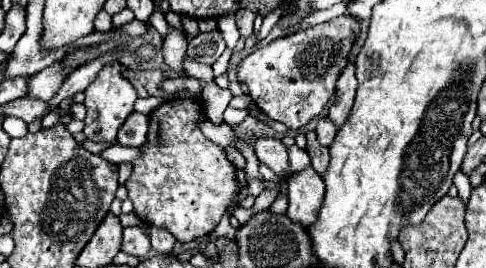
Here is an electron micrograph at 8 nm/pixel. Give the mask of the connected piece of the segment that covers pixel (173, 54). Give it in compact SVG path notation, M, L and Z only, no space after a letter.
M168 26L168 34L164 36L164 46L162 46L162 52L164 52L164 60L170 68L174 68L176 72L182 72L182 58L184 58L184 52L186 52L186 36L176 30L174 26Z

